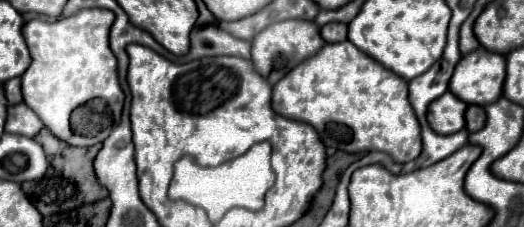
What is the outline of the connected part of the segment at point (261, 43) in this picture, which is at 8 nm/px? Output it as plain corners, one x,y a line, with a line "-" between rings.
288,19
288,21
278,21
274,25
268,25
262,33
258,33
252,41
252,63
266,81
272,85
278,83
286,73
290,73
298,63
304,59
312,57
318,49
322,49
326,41
320,37
320,27
314,21
304,21
304,19

